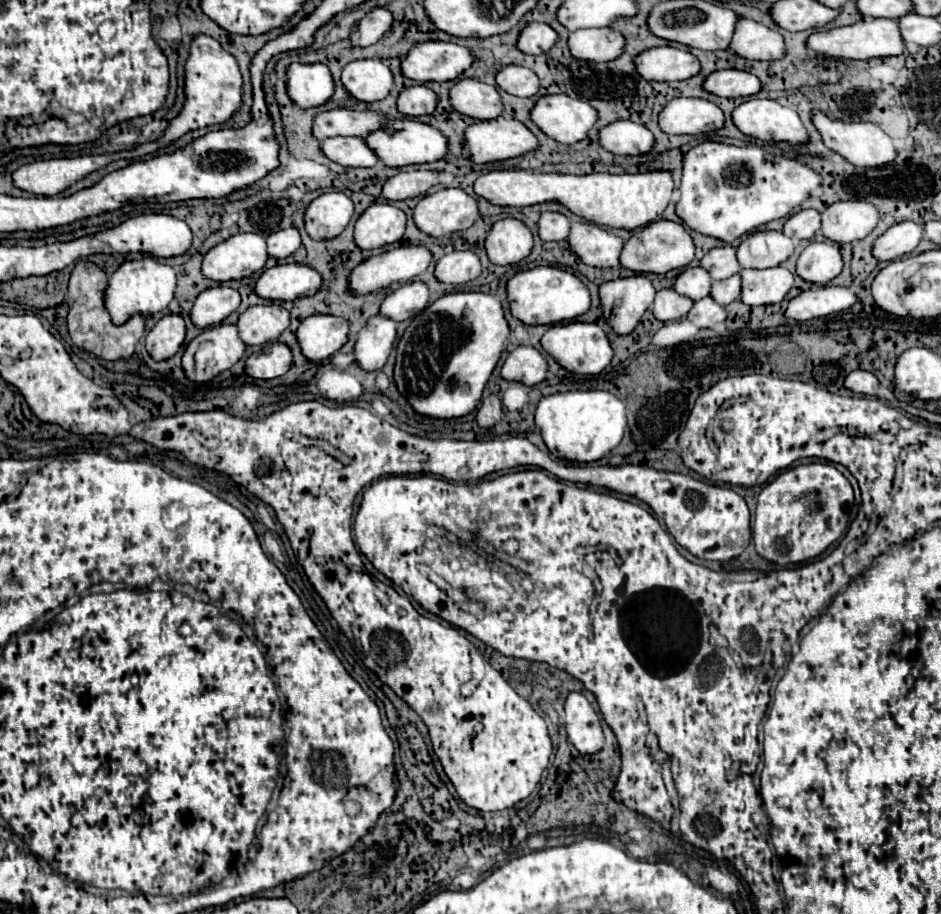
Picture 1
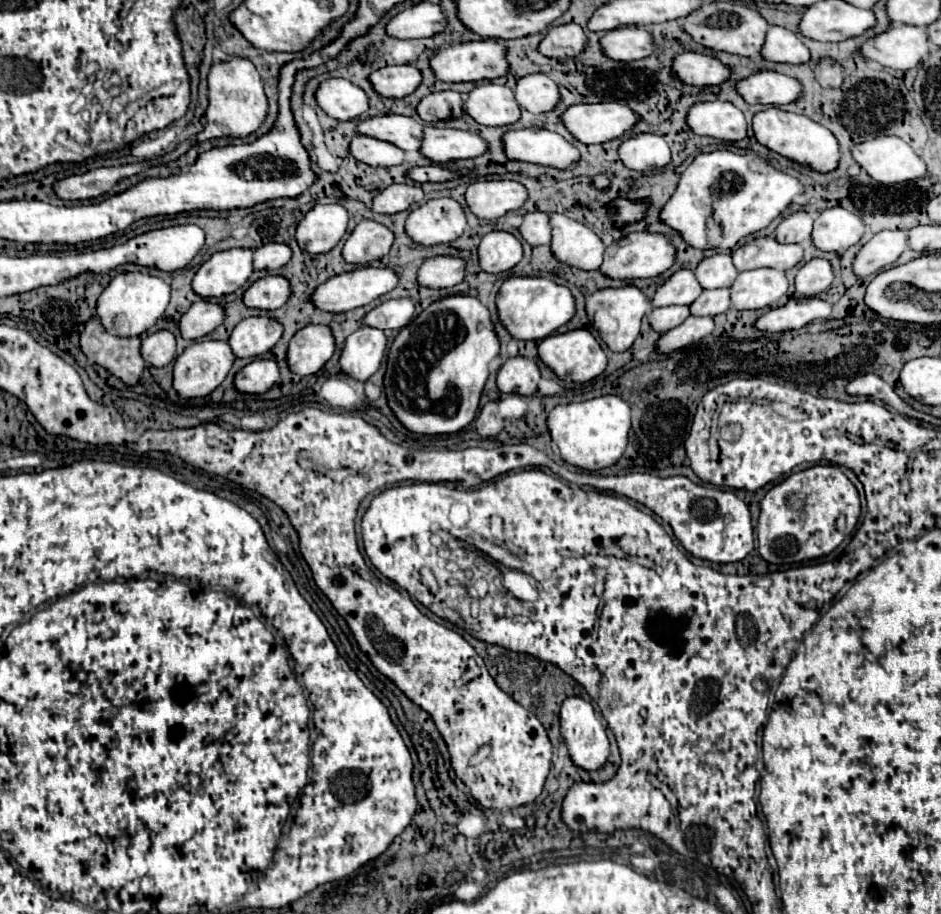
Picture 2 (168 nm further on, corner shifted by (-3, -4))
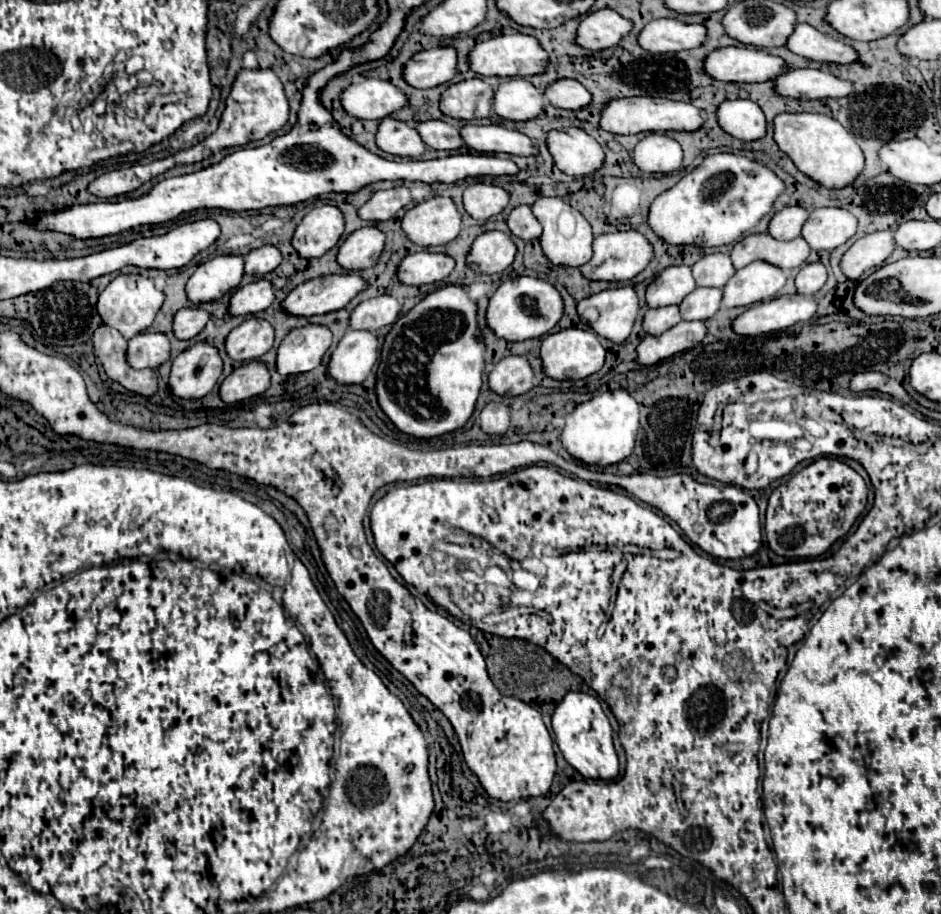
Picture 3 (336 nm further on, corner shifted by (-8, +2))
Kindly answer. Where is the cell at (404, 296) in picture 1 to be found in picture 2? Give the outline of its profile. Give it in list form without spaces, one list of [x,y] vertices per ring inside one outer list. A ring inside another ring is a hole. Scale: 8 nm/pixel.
[[[397,298],[397,300],[387,300],[379,306],[375,306],[367,316],[365,324],[381,330],[401,330],[405,328],[415,314],[415,300],[413,298]]]

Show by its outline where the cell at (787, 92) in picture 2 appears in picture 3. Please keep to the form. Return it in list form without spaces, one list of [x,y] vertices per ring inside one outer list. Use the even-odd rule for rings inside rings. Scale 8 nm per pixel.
[[[792,70],[784,78],[776,78],[776,90],[786,98],[804,98],[804,100],[822,100],[822,98],[844,98],[854,92],[850,80],[842,80],[824,70]]]

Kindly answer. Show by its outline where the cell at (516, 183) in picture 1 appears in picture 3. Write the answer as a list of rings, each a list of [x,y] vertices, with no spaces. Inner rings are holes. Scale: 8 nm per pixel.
[[[476,182],[464,190],[464,210],[476,220],[488,220],[506,208],[508,198],[510,194],[506,190]]]

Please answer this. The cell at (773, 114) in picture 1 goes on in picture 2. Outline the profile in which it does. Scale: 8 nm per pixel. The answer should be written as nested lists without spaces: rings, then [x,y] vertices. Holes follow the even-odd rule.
[[[767,108],[753,116],[751,126],[753,126],[755,138],[759,144],[767,146],[769,150],[773,150],[789,160],[795,160],[803,166],[811,166],[813,170],[819,170],[819,172],[829,172],[829,170],[837,168],[839,148],[837,148],[835,136],[827,128],[823,128],[821,124],[813,122],[807,116],[785,112],[779,108]]]

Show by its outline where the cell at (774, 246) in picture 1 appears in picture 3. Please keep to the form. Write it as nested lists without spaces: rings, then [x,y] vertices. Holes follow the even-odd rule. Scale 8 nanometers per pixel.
[[[750,234],[736,242],[730,258],[736,270],[748,266],[754,260],[764,260],[780,270],[800,268],[810,254],[810,246],[804,238],[794,238],[788,242],[774,240],[770,234]]]

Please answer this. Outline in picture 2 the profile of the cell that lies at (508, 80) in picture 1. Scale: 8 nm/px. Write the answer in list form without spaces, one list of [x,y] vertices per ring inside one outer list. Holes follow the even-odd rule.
[[[527,74],[517,80],[515,98],[521,108],[539,114],[555,108],[555,104],[559,102],[559,90],[549,76]]]

